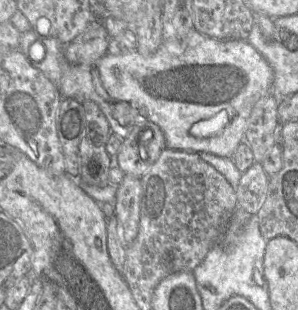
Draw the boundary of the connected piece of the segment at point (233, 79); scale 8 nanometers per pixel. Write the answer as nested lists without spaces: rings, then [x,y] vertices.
[[[32,29],[21,33],[20,36],[19,50],[35,68],[43,72],[58,88],[61,96],[63,98],[74,98],[79,101],[90,100],[95,102],[107,118],[111,132],[116,134],[121,140],[125,139],[132,132],[134,127],[144,127],[146,123],[152,122],[162,130],[165,137],[166,148],[181,151],[193,151],[196,153],[209,152],[220,157],[228,157],[232,159],[235,149],[239,143],[244,140],[245,129],[252,107],[262,96],[266,96],[272,92],[274,80],[273,70],[265,58],[249,42],[247,42],[247,40],[218,40],[203,35],[194,29],[187,36],[186,49],[180,55],[172,54],[162,43],[159,48],[149,56],[144,56],[138,51],[126,54],[108,51],[94,63],[82,65],[70,64],[65,59],[64,47],[65,45],[63,45],[58,39],[43,37]]]

